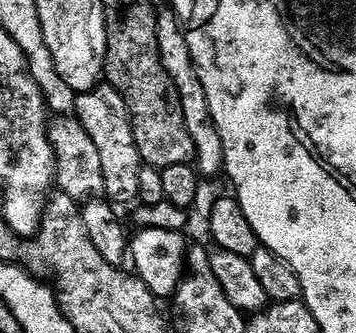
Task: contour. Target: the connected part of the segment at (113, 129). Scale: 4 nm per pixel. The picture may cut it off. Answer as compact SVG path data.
M99 84L90 90L75 93L75 118L84 124L84 132L92 136L100 155L100 172L104 172L104 194L111 203L133 203L138 197L139 173L144 165L136 140L132 136L130 113L121 92L115 86Z

